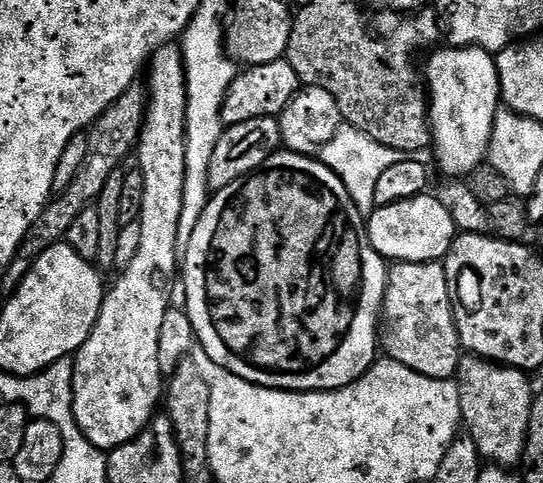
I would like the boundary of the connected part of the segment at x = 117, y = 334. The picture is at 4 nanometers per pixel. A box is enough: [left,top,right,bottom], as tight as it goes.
[74,43,189,454]

